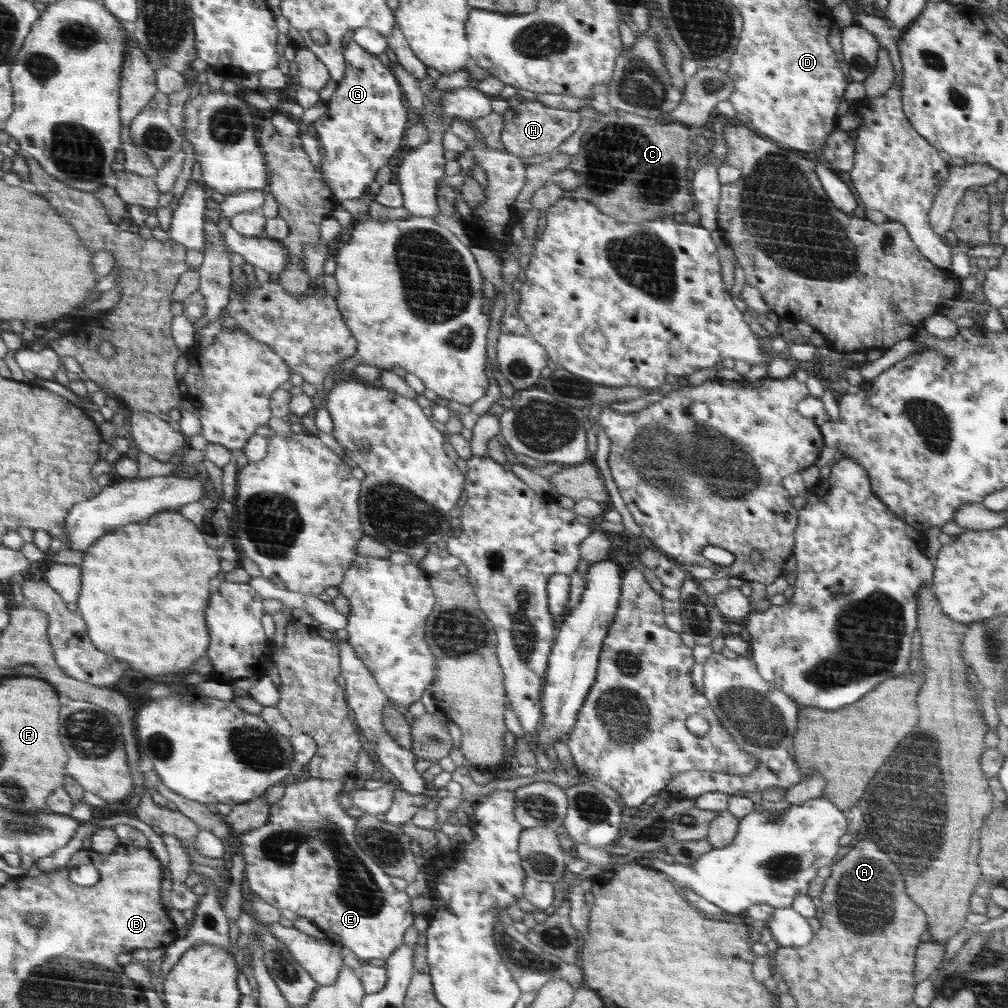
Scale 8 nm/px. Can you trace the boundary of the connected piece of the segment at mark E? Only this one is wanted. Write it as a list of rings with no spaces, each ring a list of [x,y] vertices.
[[[305,775],[300,780],[286,785],[285,793],[280,801],[274,803],[270,807],[269,817],[263,825],[251,830],[250,832],[241,833],[235,840],[235,852],[241,852],[244,857],[244,883],[245,887],[254,892],[263,902],[270,904],[273,908],[278,910],[288,909],[294,914],[304,916],[308,918],[310,922],[314,923],[322,932],[326,933],[327,939],[332,943],[338,943],[345,948],[348,948],[354,952],[354,955],[365,960],[370,958],[380,958],[380,960],[386,960],[396,952],[396,948],[402,946],[402,938],[404,938],[404,932],[408,930],[408,926],[412,926],[414,922],[414,912],[410,908],[410,896],[405,891],[396,890],[392,886],[392,878],[382,870],[363,850],[360,850],[358,841],[356,840],[355,830],[357,818],[352,817],[344,811],[345,808],[340,808],[338,804],[338,792],[342,790],[342,784],[348,781],[350,778],[312,778]]]

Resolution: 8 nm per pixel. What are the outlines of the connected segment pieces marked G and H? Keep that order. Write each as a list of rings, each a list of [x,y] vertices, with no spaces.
[[[354,41],[347,45],[343,56],[347,75],[337,82],[333,97],[326,102],[327,113],[313,122],[310,130],[320,143],[325,184],[336,193],[336,200],[356,200],[398,150],[408,110],[402,104],[397,77],[376,56]]]
[[[523,100],[515,107],[510,107],[504,114],[501,143],[504,149],[518,155],[530,158],[534,154],[547,155],[558,148],[568,136],[572,136],[580,124],[578,111],[571,109],[550,108],[548,105],[534,100]]]

